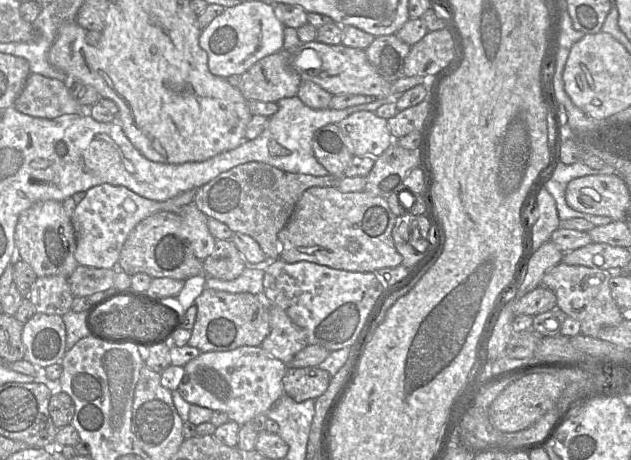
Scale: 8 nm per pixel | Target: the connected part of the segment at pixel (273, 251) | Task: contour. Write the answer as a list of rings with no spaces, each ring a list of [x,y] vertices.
[[[248,162],[225,171],[197,189],[194,204],[208,218],[225,223],[234,233],[251,236],[268,259],[280,258],[279,232],[287,225],[302,194],[311,187],[338,188],[342,177],[290,173],[262,162]]]

